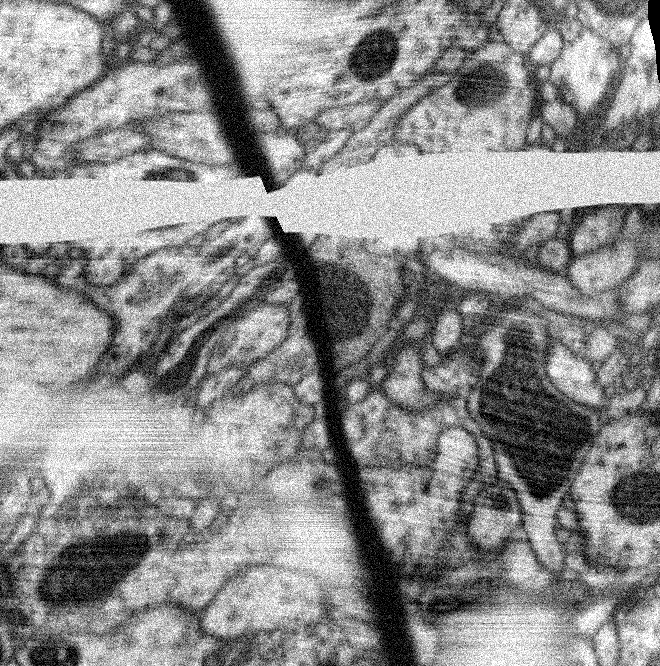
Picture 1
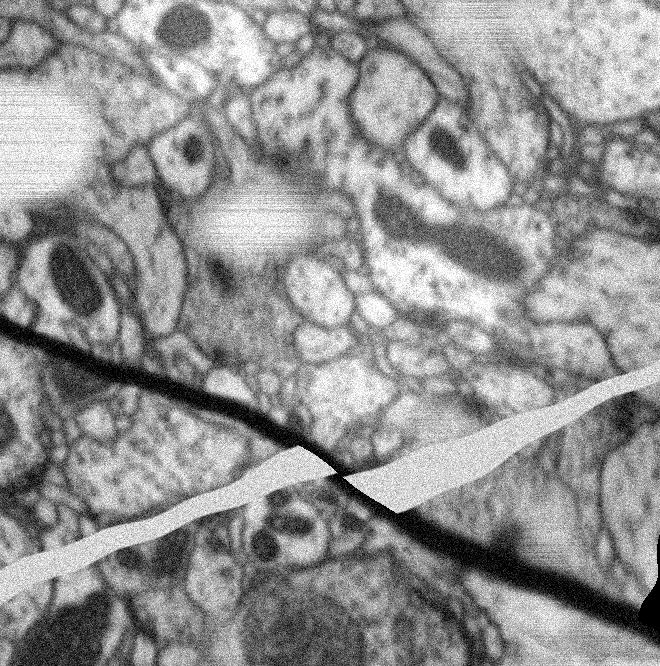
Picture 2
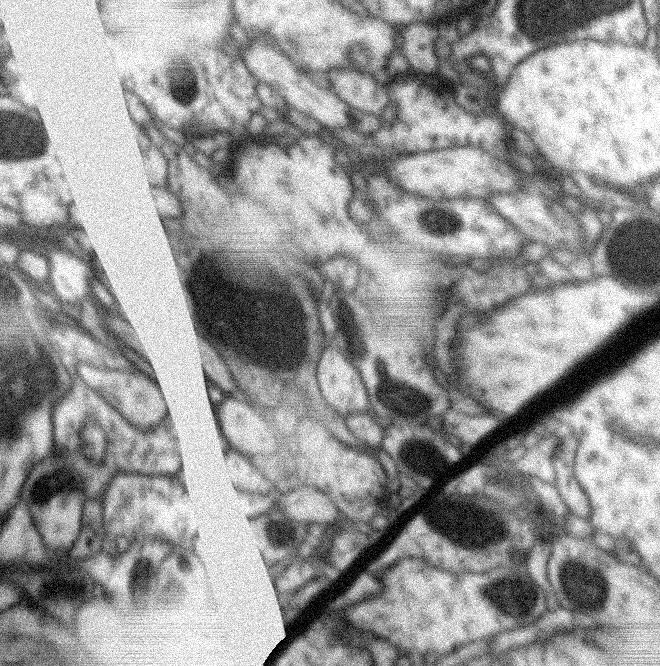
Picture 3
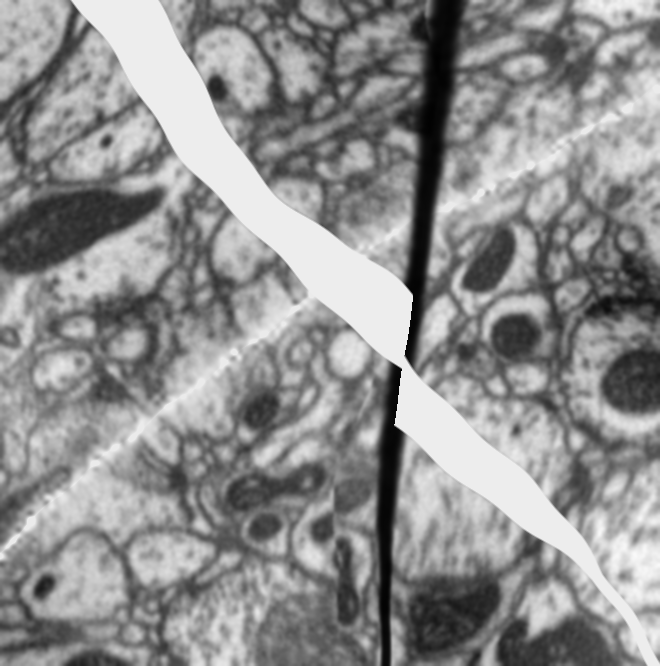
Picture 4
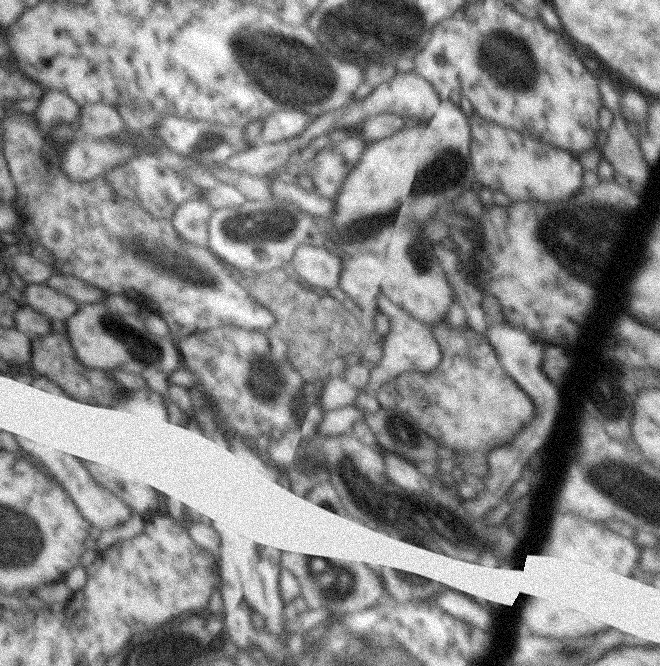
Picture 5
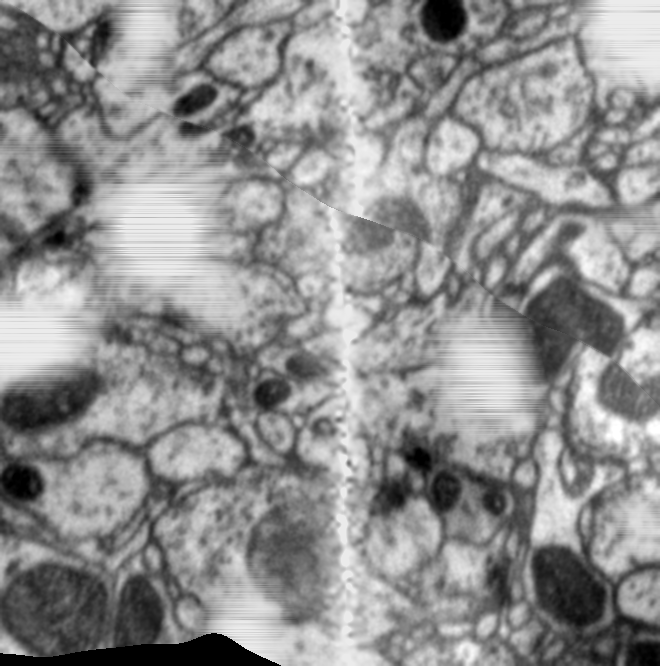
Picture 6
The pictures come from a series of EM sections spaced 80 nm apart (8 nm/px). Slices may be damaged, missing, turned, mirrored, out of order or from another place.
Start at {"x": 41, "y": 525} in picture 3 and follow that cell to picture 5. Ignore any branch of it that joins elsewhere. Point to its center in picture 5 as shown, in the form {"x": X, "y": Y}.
{"x": 104, "y": 510}

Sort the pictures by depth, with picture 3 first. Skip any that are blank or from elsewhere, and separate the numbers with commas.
3, 1, 6, 2, 4, 5

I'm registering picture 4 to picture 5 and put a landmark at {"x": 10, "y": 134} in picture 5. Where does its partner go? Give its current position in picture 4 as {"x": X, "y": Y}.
{"x": 585, "y": 8}

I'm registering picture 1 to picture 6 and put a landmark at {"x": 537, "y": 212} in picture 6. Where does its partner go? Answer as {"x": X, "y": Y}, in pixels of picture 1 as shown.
{"x": 479, "y": 305}

